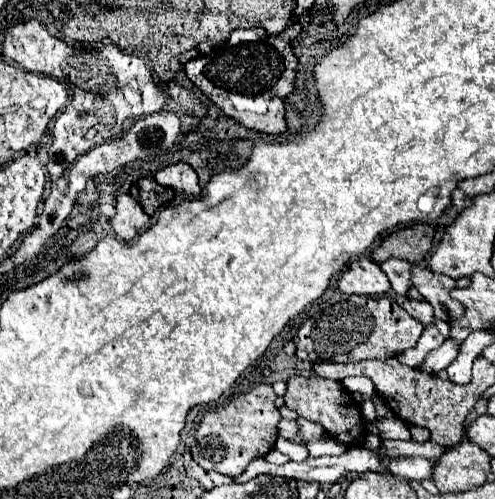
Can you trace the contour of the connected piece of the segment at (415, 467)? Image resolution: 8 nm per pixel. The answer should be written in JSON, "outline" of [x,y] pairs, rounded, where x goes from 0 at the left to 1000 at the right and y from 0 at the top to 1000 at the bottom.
{"outline":[[[812,914],[788,922],[788,946],[804,958],[828,958],[828,962],[853,962],[869,958],[877,926],[853,922],[853,918],[832,918],[832,914]]]}

